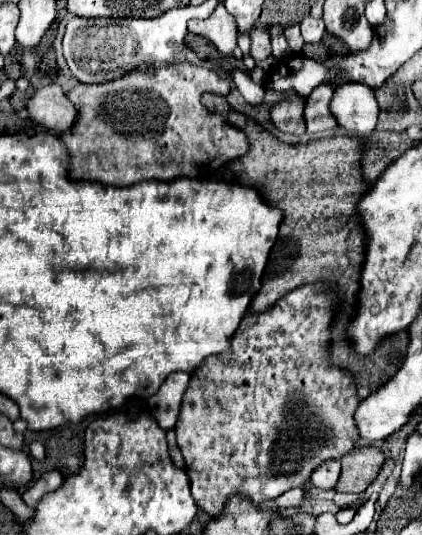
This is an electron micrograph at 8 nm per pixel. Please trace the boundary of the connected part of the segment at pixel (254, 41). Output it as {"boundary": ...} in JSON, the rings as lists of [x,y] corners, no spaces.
{"boundary":[[[251,30],[251,56],[255,58],[255,62],[261,62],[271,56],[271,40],[267,30]]]}

